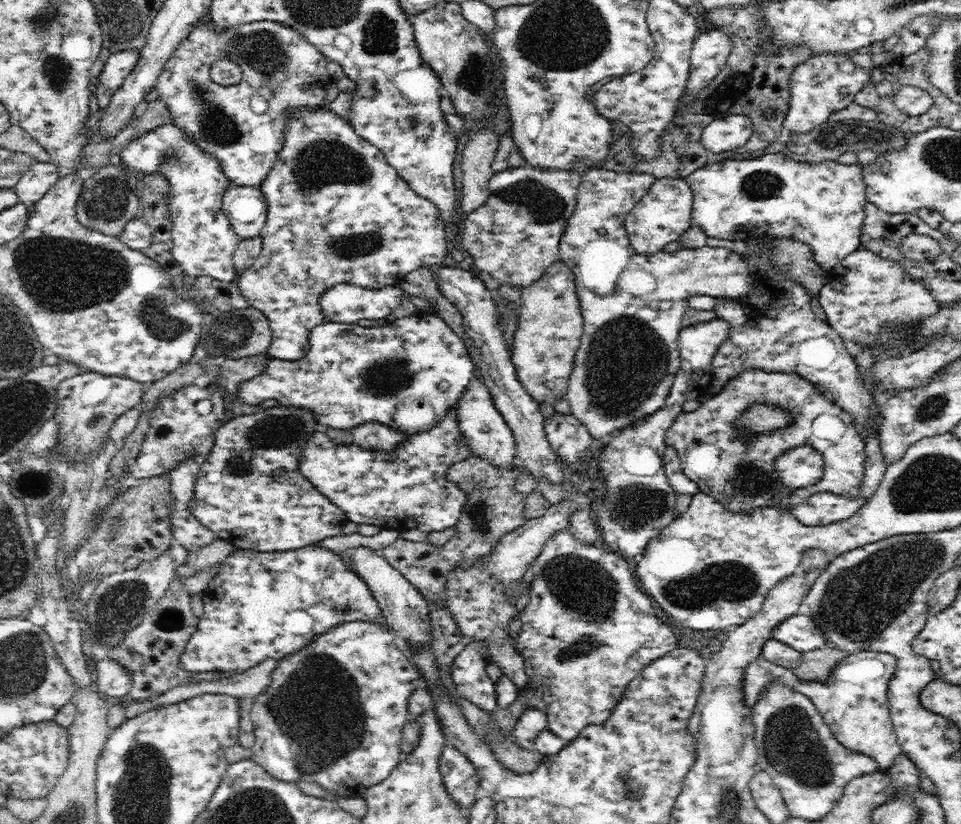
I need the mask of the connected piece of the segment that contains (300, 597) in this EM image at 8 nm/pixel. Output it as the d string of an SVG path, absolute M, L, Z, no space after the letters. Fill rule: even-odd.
M318 543L291 551L260 552L256 549L234 549L232 559L226 560L225 566L222 566L222 572L220 572L218 577L214 578L212 582L207 584L207 587L202 592L202 598L204 613L199 618L198 630L192 634L179 656L180 669L192 673L218 672L221 676L240 673L266 659L275 659L277 661L279 658L289 655L290 652L302 648L306 643L314 640L319 634L331 630L339 624L351 620L366 619L376 619L376 621L384 623L377 600L373 597L373 594L370 592L370 589L362 577L360 577L358 573L350 570L350 568L344 564L340 555L334 553L332 550L319 546Z

